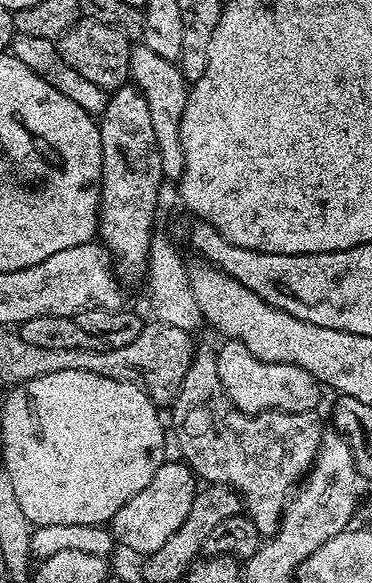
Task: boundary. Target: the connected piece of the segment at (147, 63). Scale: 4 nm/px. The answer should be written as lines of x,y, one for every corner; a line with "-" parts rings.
137,45
129,52
129,77
151,109
151,127
155,129
157,152
161,154
161,170
166,176
176,176
183,164
181,161
181,115
189,100
190,88
181,74
180,66
172,59
159,57
143,45

